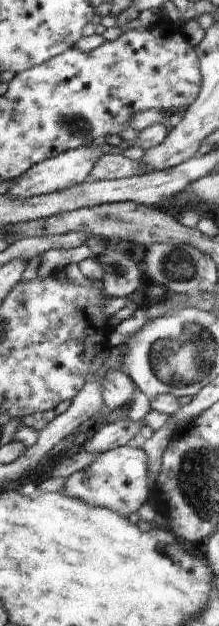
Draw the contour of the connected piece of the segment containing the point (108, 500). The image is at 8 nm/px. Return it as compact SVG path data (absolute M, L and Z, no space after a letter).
M119 446L97 455L93 463L65 478L61 491L91 507L105 507L123 517L129 517L152 495L149 463L146 450Z

